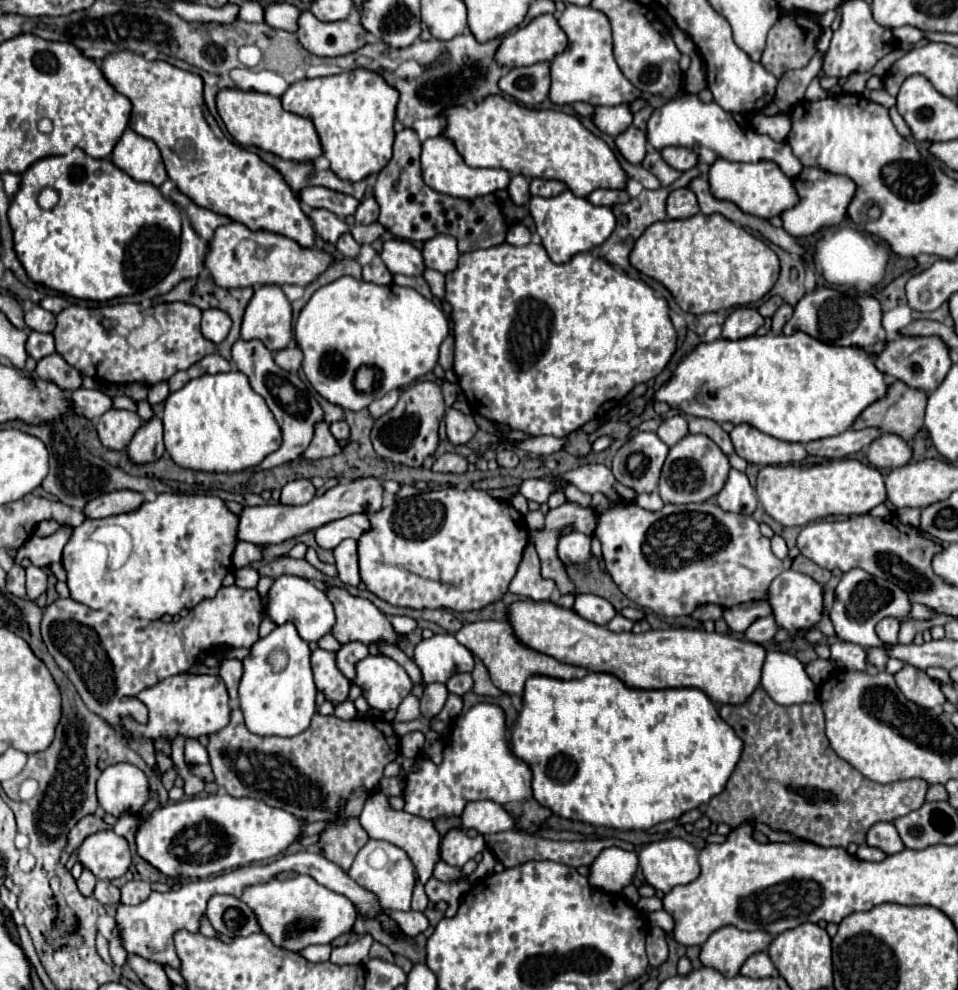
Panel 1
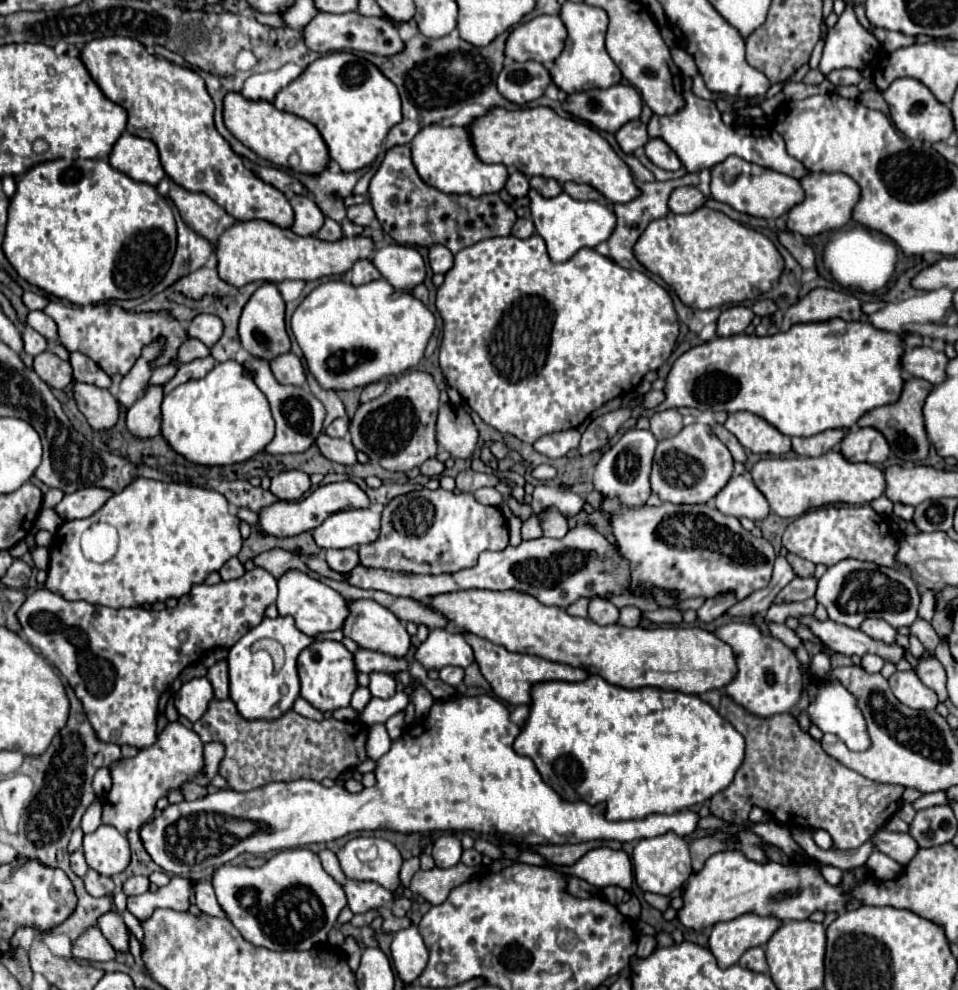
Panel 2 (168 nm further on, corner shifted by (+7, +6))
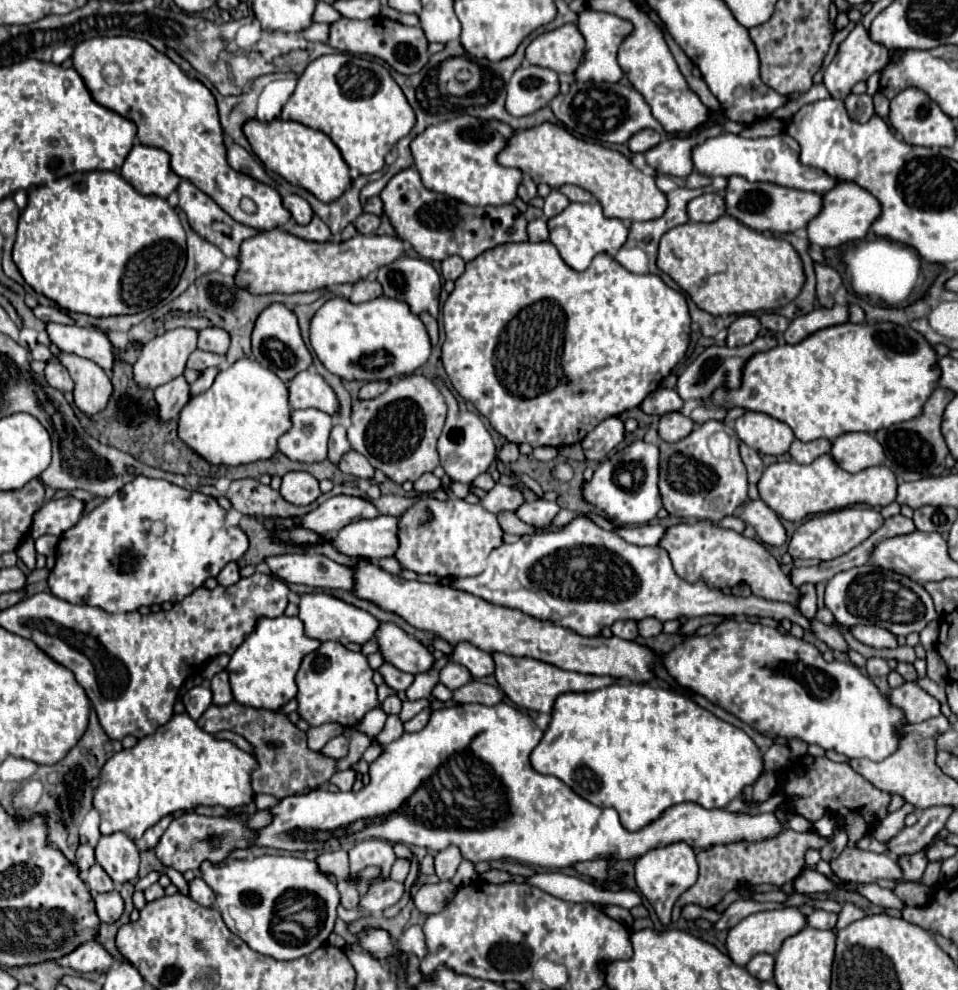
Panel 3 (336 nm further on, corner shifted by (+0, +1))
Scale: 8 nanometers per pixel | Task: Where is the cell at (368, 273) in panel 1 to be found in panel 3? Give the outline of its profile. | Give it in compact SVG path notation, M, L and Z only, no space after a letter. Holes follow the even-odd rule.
M359 280L353 284L353 294L351 294L351 302L367 302L367 300L373 300L377 296L383 294L383 288L377 280Z

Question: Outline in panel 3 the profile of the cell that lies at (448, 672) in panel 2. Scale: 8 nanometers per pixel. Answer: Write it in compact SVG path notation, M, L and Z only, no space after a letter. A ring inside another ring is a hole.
M449 662L449 664L441 670L441 676L439 676L439 682L445 684L449 690L457 690L457 688L461 688L463 684L467 684L469 680L471 680L469 670L465 670L465 666L455 664L455 662Z

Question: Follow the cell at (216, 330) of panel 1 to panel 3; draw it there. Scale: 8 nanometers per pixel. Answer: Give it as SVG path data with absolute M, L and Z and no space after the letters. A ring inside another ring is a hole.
M205 328L199 332L199 342L197 346L205 352L215 352L215 354L225 354L229 348L229 332L221 328Z

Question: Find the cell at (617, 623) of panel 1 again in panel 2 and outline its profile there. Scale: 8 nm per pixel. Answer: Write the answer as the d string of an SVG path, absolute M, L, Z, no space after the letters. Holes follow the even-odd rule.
M622 607L620 609L620 625L624 627L638 627L642 619L642 611L638 607Z

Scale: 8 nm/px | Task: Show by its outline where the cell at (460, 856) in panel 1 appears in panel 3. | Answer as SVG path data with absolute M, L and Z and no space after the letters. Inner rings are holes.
M449 846L441 852L437 852L437 856L435 856L435 874L441 880L451 880L457 866L461 864L461 860L463 860L461 850L457 850L455 846Z

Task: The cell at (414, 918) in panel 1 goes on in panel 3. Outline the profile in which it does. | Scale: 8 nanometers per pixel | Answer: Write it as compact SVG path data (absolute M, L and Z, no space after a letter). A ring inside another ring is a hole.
M383 880L383 882L369 886L369 890L365 894L361 894L361 908L371 912L371 914L383 912L385 908L399 902L401 896L403 896L403 884L401 882Z

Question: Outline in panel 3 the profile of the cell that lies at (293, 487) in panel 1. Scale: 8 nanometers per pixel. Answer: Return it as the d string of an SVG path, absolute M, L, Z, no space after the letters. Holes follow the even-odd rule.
M289 472L283 476L281 496L295 506L307 506L321 496L319 482L309 472Z

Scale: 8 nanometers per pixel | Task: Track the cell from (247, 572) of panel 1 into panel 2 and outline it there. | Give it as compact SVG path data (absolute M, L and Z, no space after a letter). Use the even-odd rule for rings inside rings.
M232 557L232 559L228 559L228 561L224 563L224 567L222 567L218 573L220 573L222 581L230 581L230 579L242 577L242 575L244 575L244 567L242 567L242 563L238 561L238 557Z

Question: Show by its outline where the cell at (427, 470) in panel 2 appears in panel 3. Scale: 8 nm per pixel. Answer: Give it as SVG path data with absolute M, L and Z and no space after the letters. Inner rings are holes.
M433 472L423 474L423 476L415 482L415 490L417 490L417 492L433 492L433 490L437 490L439 486L441 486L441 480L439 480Z

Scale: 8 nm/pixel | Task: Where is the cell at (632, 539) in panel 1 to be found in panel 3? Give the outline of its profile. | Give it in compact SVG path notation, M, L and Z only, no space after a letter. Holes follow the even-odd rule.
M709 520L681 522L665 528L663 538L657 544L667 550L673 570L687 582L705 582L709 588L733 588L739 582L745 582L751 592L765 600L779 600L797 604L799 590L791 584L787 574L781 570L779 560L769 552L769 548L757 540L745 538L743 534L711 524Z

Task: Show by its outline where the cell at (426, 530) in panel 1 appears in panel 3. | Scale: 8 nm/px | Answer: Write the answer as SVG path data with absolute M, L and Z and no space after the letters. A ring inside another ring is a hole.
M431 496L413 504L397 524L399 548L395 558L401 568L417 574L433 576L477 576L485 570L485 560L497 546L503 544L503 530L497 516L485 510L481 504L469 504L463 498L437 500Z

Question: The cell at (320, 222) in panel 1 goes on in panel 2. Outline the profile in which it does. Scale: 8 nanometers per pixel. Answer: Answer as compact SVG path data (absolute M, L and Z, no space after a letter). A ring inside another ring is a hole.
M292 195L290 205L294 209L292 231L296 235L316 235L324 223L324 215L310 195Z

